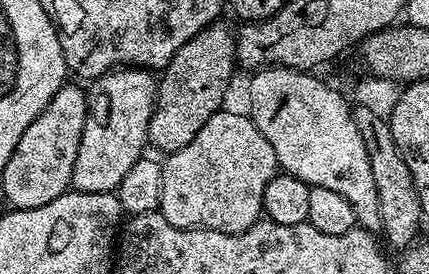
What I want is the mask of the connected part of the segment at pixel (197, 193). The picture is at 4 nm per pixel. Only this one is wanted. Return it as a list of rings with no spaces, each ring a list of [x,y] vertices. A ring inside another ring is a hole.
[[[222,111],[211,115],[203,127],[199,127],[199,135],[187,143],[187,147],[179,147],[179,151],[168,154],[164,158],[163,185],[159,211],[167,223],[180,229],[210,229],[220,233],[242,233],[247,231],[256,221],[262,220],[265,204],[263,191],[267,191],[267,183],[276,177],[279,166],[275,159],[275,151],[271,151],[271,143],[263,139],[259,127],[255,127],[253,118],[241,113]]]

